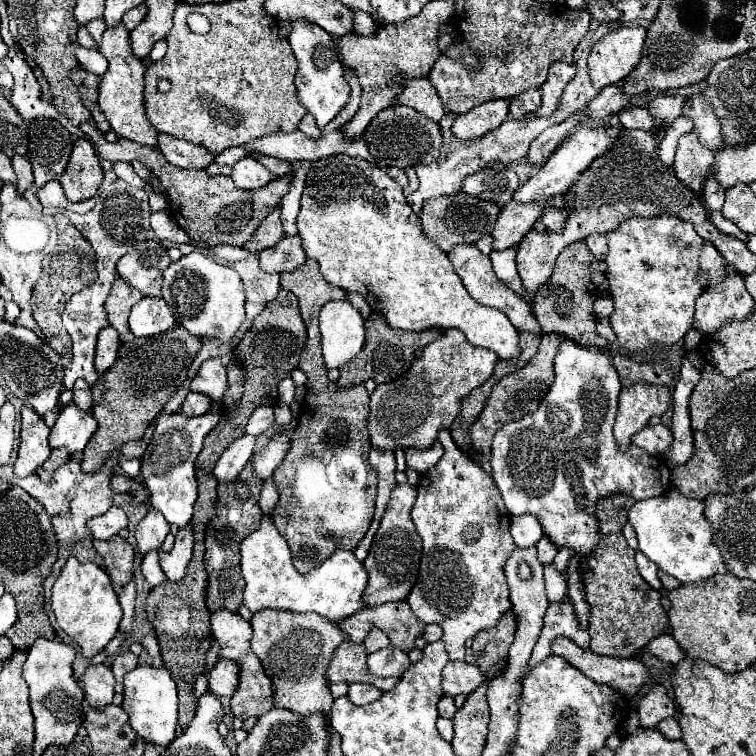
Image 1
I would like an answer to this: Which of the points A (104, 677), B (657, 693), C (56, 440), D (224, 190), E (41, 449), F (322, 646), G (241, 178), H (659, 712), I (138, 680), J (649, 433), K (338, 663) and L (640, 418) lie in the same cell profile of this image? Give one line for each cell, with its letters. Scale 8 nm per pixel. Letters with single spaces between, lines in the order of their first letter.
A
B H
C
D
E
F
G
I
J
K
L

